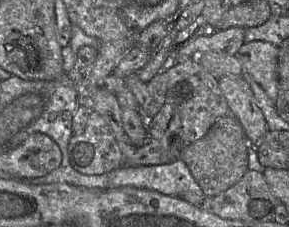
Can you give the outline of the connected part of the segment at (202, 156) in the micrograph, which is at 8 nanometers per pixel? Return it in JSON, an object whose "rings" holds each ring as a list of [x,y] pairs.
{"rings":[[[227,114],[219,118],[204,137],[184,146],[180,158],[188,166],[203,193],[214,197],[236,184],[248,171],[250,146],[240,122],[233,115]]]}

